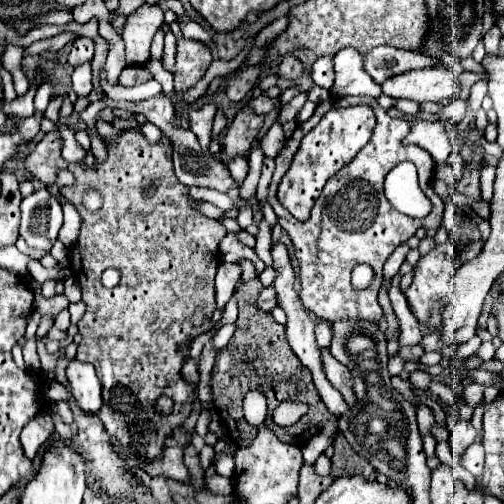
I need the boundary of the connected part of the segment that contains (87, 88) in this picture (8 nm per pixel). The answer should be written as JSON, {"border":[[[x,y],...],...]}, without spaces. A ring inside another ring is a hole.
{"border":[[[90,62],[74,68],[72,88],[76,90],[78,96],[88,96],[92,92],[92,64]]]}

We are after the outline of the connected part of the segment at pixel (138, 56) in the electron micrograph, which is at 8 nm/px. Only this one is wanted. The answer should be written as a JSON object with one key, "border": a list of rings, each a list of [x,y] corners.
{"border":[[[142,4],[136,12],[128,16],[122,32],[122,38],[126,42],[128,64],[148,62],[152,38],[162,24],[164,24],[164,10],[160,6]]]}

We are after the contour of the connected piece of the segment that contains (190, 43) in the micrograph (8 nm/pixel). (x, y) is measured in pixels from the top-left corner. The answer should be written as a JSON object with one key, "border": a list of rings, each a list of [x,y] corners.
{"border":[[[178,38],[176,66],[172,70],[176,92],[182,94],[188,88],[192,88],[204,76],[210,62],[212,62],[212,52],[204,42]]]}

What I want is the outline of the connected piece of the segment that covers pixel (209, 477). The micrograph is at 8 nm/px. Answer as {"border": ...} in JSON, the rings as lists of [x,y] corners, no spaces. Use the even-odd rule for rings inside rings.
{"border":[[[208,466],[205,472],[206,487],[214,494],[230,495],[233,491],[231,479],[227,479],[215,472],[215,466]]]}

